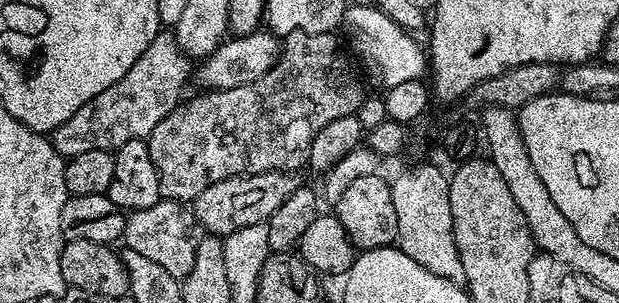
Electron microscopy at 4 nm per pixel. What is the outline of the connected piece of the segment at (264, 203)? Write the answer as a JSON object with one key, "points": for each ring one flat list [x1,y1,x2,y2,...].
{"points":[[277,171,221,179,205,187,191,202,191,208,204,232,222,237,237,229,269,220,285,203,285,198,301,186,299,177,296,172]]}

